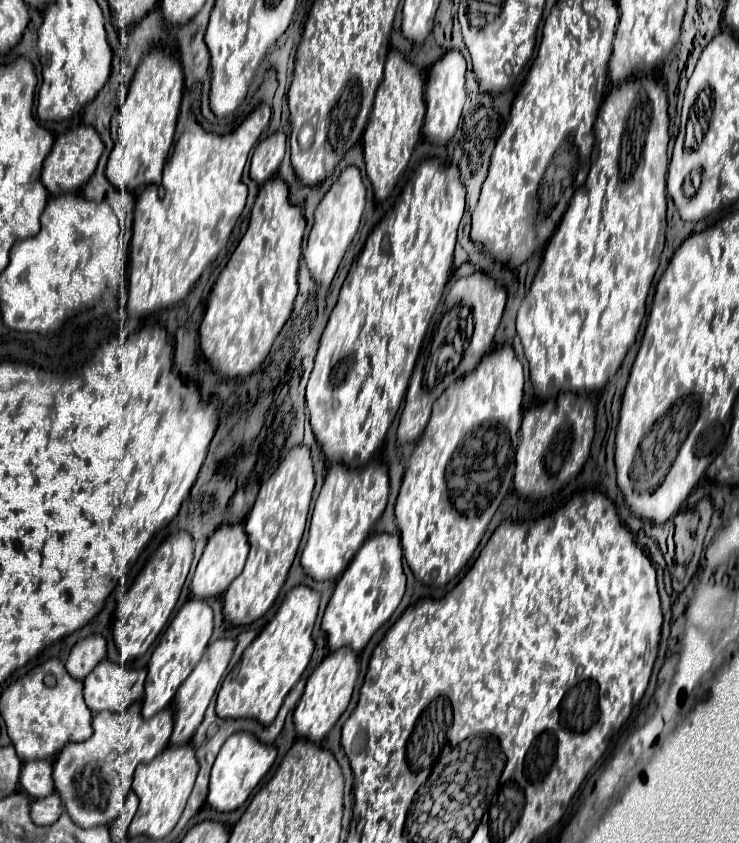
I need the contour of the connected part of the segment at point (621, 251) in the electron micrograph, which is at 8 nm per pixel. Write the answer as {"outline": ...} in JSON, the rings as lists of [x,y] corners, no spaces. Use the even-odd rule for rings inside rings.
{"outline":[[[631,78],[613,88],[599,108],[595,122],[595,150],[589,176],[571,198],[559,228],[551,236],[529,294],[517,312],[517,336],[529,362],[529,378],[545,398],[559,392],[601,390],[617,372],[629,346],[635,342],[645,316],[645,300],[659,266],[667,227],[667,94],[655,78]]]}

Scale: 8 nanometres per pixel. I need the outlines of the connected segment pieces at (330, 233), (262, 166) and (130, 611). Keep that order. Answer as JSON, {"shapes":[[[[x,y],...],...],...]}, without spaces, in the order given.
{"shapes":[[[[347,166],[345,170],[341,170],[339,178],[331,184],[329,192],[319,202],[319,206],[315,210],[315,224],[311,228],[307,248],[303,252],[305,264],[315,282],[319,282],[323,286],[331,284],[331,280],[337,272],[337,266],[359,228],[363,206],[365,206],[365,186],[363,186],[361,174],[355,166]]],[[[275,132],[257,144],[257,148],[253,150],[253,156],[251,156],[251,166],[249,166],[249,176],[257,184],[263,184],[277,172],[283,156],[285,156],[285,142],[287,142],[285,134]]],[[[183,530],[170,535],[145,564],[145,568],[141,570],[133,586],[127,590],[127,594],[119,600],[113,624],[113,640],[119,650],[119,662],[143,656],[155,642],[155,638],[161,634],[163,626],[171,616],[171,610],[175,608],[191,560],[193,560],[193,538]]]]}

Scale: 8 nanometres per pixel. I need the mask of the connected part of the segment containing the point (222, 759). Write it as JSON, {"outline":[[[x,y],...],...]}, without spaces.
{"outline":[[[237,732],[235,736],[227,738],[211,770],[207,804],[219,812],[231,812],[239,808],[251,796],[255,786],[261,782],[261,778],[269,772],[269,768],[275,762],[275,756],[277,756],[275,746],[259,742],[251,732]]]}

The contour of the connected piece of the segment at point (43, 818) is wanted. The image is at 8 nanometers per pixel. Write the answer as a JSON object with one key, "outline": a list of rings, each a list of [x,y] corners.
{"outline":[[[57,792],[31,802],[31,820],[39,826],[53,824],[61,816],[61,812],[63,812],[63,802]]]}

